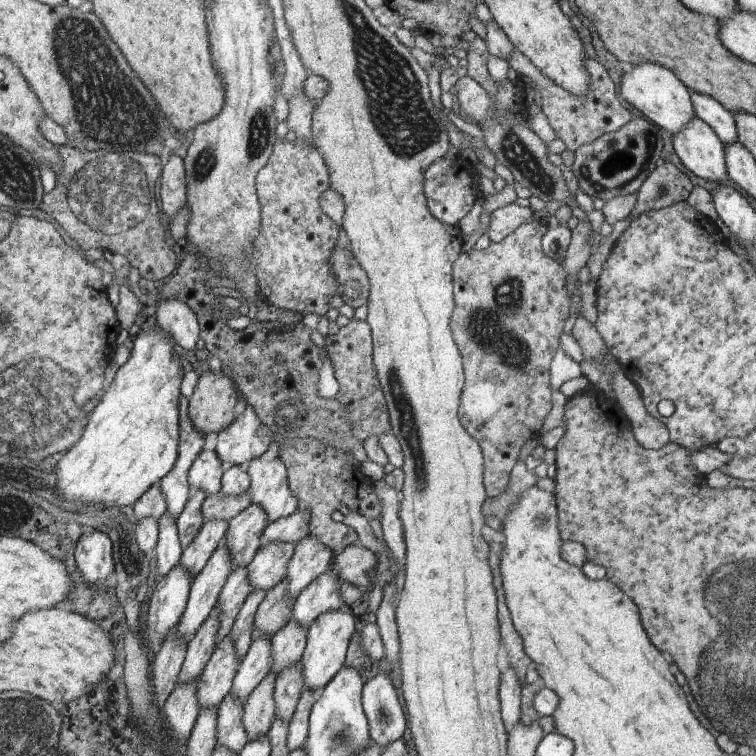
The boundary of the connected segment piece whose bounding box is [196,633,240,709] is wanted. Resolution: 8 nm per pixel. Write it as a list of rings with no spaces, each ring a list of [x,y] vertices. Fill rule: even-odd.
[[[232,634],[217,643],[198,681],[198,704],[202,708],[218,708],[231,690],[238,670],[238,654],[232,642]]]

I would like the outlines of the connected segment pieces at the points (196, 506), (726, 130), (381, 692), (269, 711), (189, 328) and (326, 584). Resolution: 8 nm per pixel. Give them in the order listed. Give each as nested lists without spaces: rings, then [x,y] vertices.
[[[202,490],[191,492],[190,502],[187,503],[182,514],[177,518],[179,540],[183,549],[196,538],[205,522],[202,514],[202,503],[206,500],[206,497],[206,492],[202,492]]]
[[[691,91],[691,97],[696,116],[712,128],[723,144],[734,144],[736,140],[739,140],[734,116],[731,112],[728,112],[722,104],[708,94]]]
[[[374,668],[374,676],[367,682],[362,694],[370,725],[371,740],[386,748],[394,740],[402,738],[407,727],[407,714],[400,704],[400,696],[388,674]]]
[[[269,672],[260,684],[246,698],[243,710],[243,722],[248,740],[258,740],[266,736],[276,714],[274,702],[275,676]]]
[[[158,298],[156,307],[157,325],[174,337],[178,346],[194,349],[200,328],[194,312],[188,308],[188,305],[177,298],[170,300]]]
[[[330,570],[312,580],[296,597],[291,620],[298,622],[302,628],[308,628],[320,614],[344,606],[341,582]]]

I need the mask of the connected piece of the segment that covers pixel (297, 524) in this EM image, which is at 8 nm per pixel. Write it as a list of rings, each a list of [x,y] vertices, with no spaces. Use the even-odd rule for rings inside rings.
[[[306,508],[300,512],[293,512],[286,518],[269,523],[260,538],[260,547],[270,542],[300,542],[304,536],[309,534],[309,528],[310,510]]]

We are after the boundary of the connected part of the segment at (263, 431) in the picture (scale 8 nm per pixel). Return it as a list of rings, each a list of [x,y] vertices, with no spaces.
[[[251,401],[230,427],[218,432],[215,450],[222,463],[248,466],[252,459],[268,450],[272,432],[258,420],[252,407]]]

